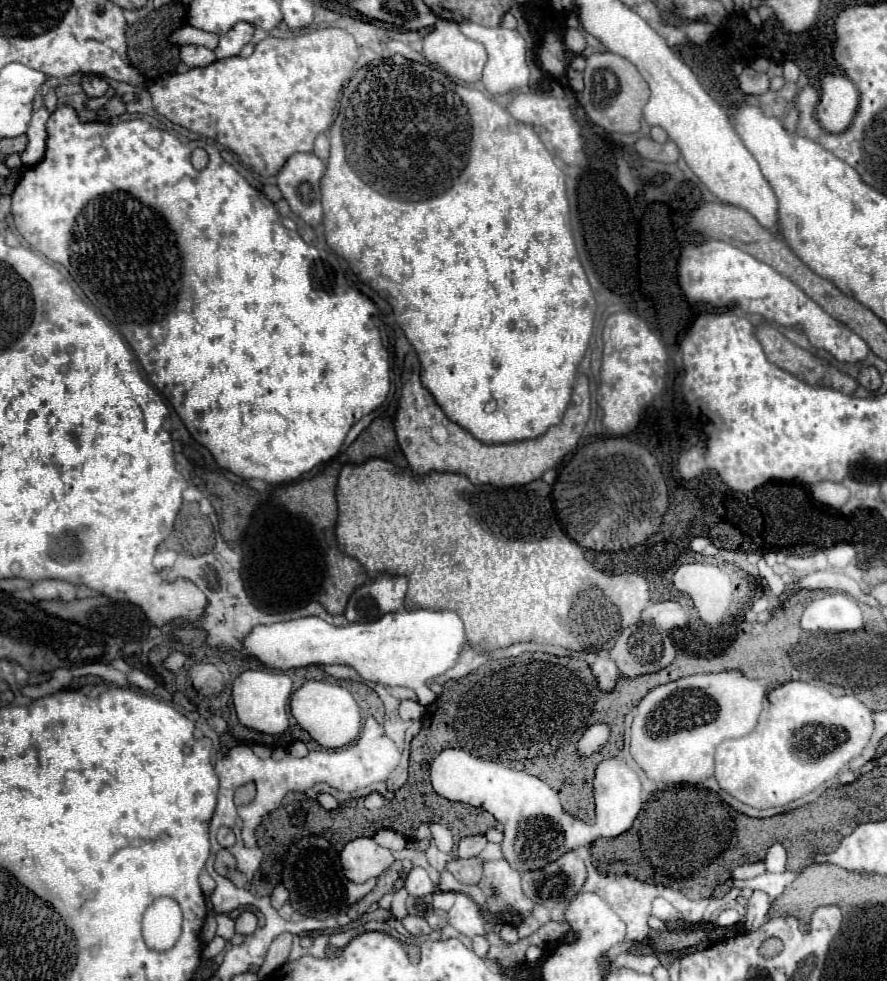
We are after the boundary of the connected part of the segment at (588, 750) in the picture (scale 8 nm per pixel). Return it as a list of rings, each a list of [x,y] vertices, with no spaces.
[[[594,723],[586,729],[582,739],[576,743],[576,751],[580,757],[590,757],[592,753],[598,753],[608,741],[610,741],[610,725],[608,723]]]

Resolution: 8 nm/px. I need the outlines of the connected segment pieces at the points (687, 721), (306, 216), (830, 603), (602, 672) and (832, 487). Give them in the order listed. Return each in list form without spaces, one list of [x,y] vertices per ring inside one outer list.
[[[722,671],[722,673],[700,673],[676,679],[672,683],[652,689],[636,707],[632,721],[630,753],[642,771],[662,783],[670,785],[698,785],[714,775],[714,755],[716,747],[730,737],[742,737],[750,733],[762,711],[762,701],[770,685],[762,679],[750,679],[742,671]]]
[[[294,153],[286,159],[284,167],[276,175],[278,189],[288,201],[292,213],[312,227],[322,221],[318,181],[324,173],[324,167],[324,161],[320,161],[320,157],[314,153]]]
[[[828,593],[810,601],[800,617],[800,629],[814,633],[858,631],[862,627],[862,611],[858,603],[846,593]]]
[[[598,657],[592,665],[592,673],[600,685],[600,689],[610,691],[614,687],[614,681],[618,677],[618,667],[610,657]]]
[[[820,481],[820,483],[812,485],[812,495],[814,495],[814,499],[818,499],[824,505],[834,507],[834,509],[840,509],[848,501],[850,491],[842,483],[836,483],[836,481]]]

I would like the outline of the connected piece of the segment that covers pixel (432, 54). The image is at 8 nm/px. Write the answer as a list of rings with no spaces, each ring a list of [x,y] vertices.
[[[436,19],[434,29],[424,37],[424,57],[430,63],[438,63],[446,73],[454,75],[456,79],[464,81],[464,83],[474,83],[482,77],[482,69],[488,61],[488,53],[484,49],[482,43],[466,37],[460,29],[456,21],[448,21],[448,19]]]

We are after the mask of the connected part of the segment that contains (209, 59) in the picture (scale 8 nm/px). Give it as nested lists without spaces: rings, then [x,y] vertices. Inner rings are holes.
[[[184,45],[180,51],[180,59],[188,67],[206,67],[217,60],[213,50],[196,45]]]

